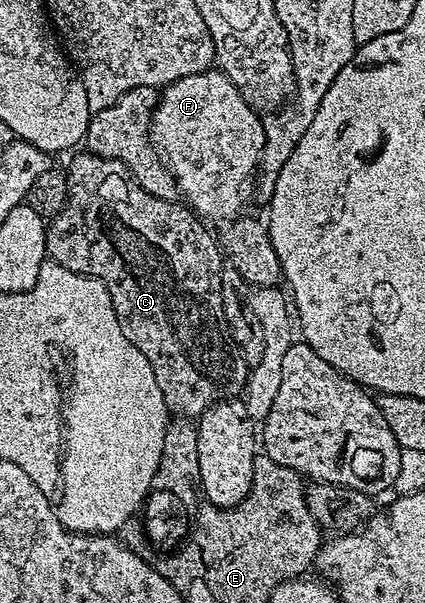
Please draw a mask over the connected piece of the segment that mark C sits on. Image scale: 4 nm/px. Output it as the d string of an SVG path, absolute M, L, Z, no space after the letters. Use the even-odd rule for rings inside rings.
M87 151L80 152L77 152L75 154L77 157L66 166L66 173L72 177L72 189L76 189L76 197L92 197L92 193L96 193L96 205L100 205L100 213L74 213L65 207L56 217L51 218L47 222L45 231L47 256L70 271L98 279L106 287L114 311L118 315L118 323L122 327L126 339L130 339L130 343L134 343L134 347L138 347L138 351L142 351L142 355L146 355L146 363L150 363L150 367L154 371L158 391L162 391L162 399L168 407L169 414L196 419L218 401L239 398L243 394L244 385L248 382L250 366L230 344L230 338L226 332L224 312L222 311L222 295L220 294L220 273L216 270L216 260L222 256L217 238L213 234L211 237L204 230L203 225L205 226L205 224L196 217L191 209L176 201L158 199L146 192L138 182L132 179L130 170L120 161L96 157ZM144 217L164 217L164 229L158 230L152 237L151 231L143 225Z

